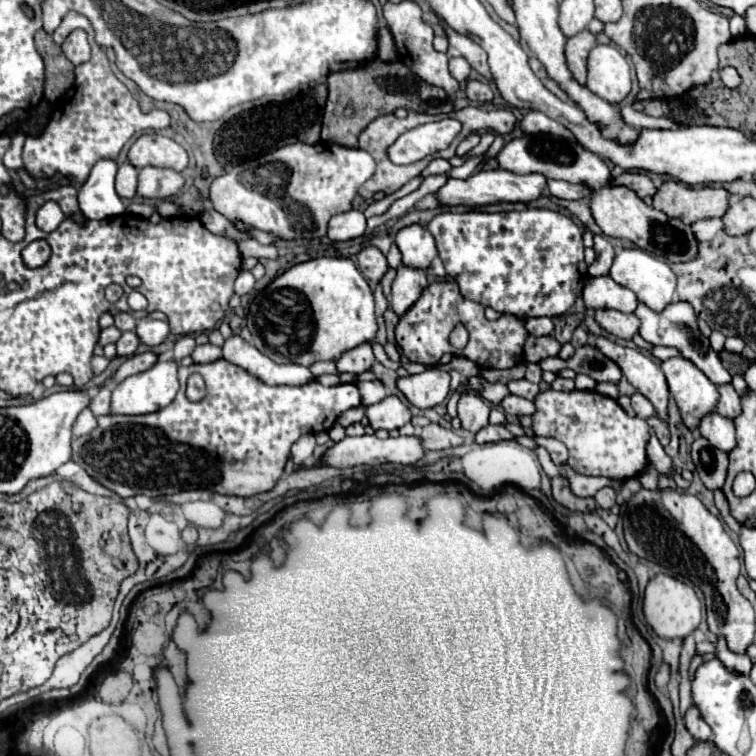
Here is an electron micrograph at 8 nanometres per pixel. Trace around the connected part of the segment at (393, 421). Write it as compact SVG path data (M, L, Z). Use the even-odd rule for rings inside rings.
M388 396L384 402L376 402L376 406L366 408L366 416L374 430L398 430L412 420L408 406L398 396Z

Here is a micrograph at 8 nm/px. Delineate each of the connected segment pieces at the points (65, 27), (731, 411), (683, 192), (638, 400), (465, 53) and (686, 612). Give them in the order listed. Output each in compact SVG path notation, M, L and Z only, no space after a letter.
M68 12L66 16L64 16L64 20L62 20L62 24L54 30L54 42L56 44L62 44L64 40L66 40L66 36L72 32L72 30L76 30L76 28L82 28L82 30L86 30L88 32L88 38L92 40L94 38L94 30L92 30L92 24L88 22L88 18L84 18L82 14L76 14L76 12Z
M730 384L720 386L720 402L718 402L716 412L724 418L734 420L736 414L740 414L740 410L742 410L742 406L740 406L740 396L736 394L736 390Z
M668 180L652 196L652 206L670 218L680 218L684 224L694 224L704 218L724 216L730 194L724 188L690 188L682 182Z
M638 392L632 396L632 408L634 408L636 416L638 416L638 418L642 418L642 420L648 420L650 416L654 416L654 414L656 414L656 410L654 410L652 402L650 402L648 398L644 398L642 394L638 394Z
M442 22L444 30L446 30L446 36L448 36L448 42L450 42L450 48L448 48L448 56L462 56L470 62L470 66L482 74L484 78L492 80L492 74L490 74L490 68L488 68L488 62L486 62L486 52L476 44L472 42L472 38L464 36L464 34L456 34L446 22Z
M658 574L654 576L646 590L644 590L644 602L642 602L642 612L644 612L644 618L646 622L652 626L652 630L660 636L660 638L666 638L666 640L672 640L672 638L686 638L688 634L692 634L698 624L700 624L700 618L702 618L702 612L700 612L700 600L694 592L694 588L678 582L676 578L672 576L666 576L666 574Z

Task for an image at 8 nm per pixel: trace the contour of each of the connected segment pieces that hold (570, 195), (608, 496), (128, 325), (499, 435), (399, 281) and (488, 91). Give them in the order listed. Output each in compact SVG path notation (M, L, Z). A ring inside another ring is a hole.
M548 180L548 190L552 196L564 198L564 200L580 200L580 198L588 198L592 194L592 190L588 190L588 186L570 184L570 182L562 182L562 180Z
M602 488L596 496L594 496L596 504L604 510L610 510L614 504L616 504L616 492L612 488Z
M120 312L120 314L116 314L114 316L114 326L120 330L120 332L126 332L126 330L134 330L136 328L136 320L130 316L130 314L124 314L124 312Z
M486 426L476 434L478 444L488 444L488 442L498 442L498 440L514 440L516 436L506 430L504 426Z
M398 266L398 276L392 284L392 296L390 296L390 306L394 308L394 312L402 316L406 310L410 310L412 304L422 296L426 286L428 280L424 270Z
M468 80L466 94L468 94L468 100L472 102L490 102L494 98L492 88L480 80Z

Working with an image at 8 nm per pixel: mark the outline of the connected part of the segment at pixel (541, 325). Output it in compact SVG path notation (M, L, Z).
M528 318L526 328L532 336L552 336L554 324L550 318Z

